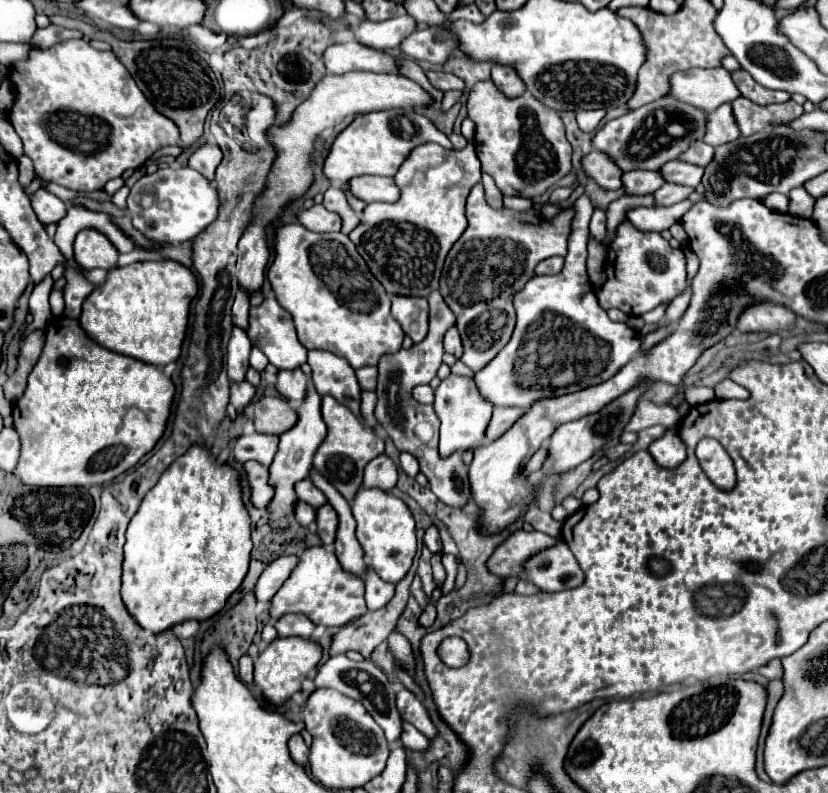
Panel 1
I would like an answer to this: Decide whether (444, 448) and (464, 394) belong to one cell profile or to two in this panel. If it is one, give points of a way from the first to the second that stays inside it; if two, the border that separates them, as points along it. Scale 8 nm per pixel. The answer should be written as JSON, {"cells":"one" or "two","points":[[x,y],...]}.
{"cells":"one","points":[[458,419]]}

